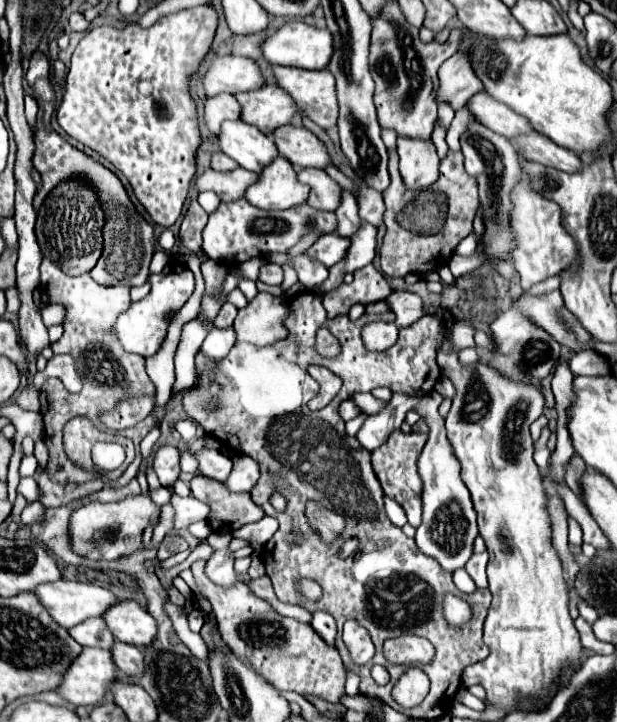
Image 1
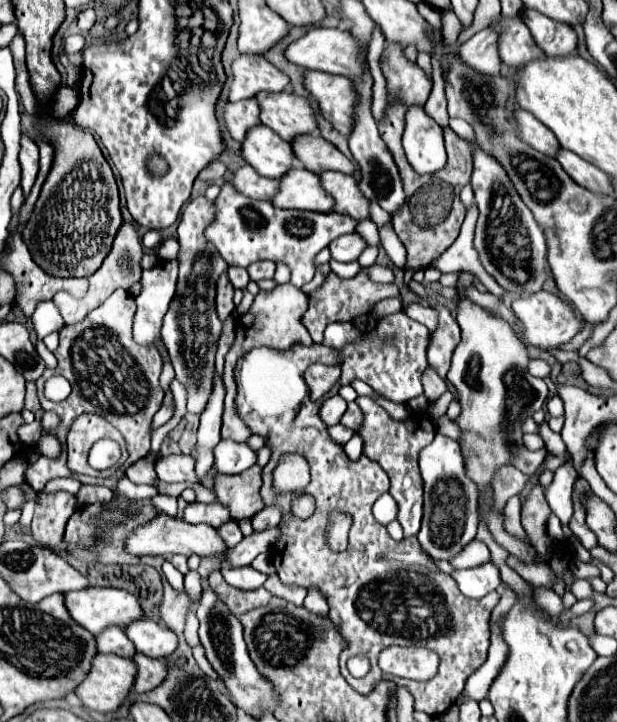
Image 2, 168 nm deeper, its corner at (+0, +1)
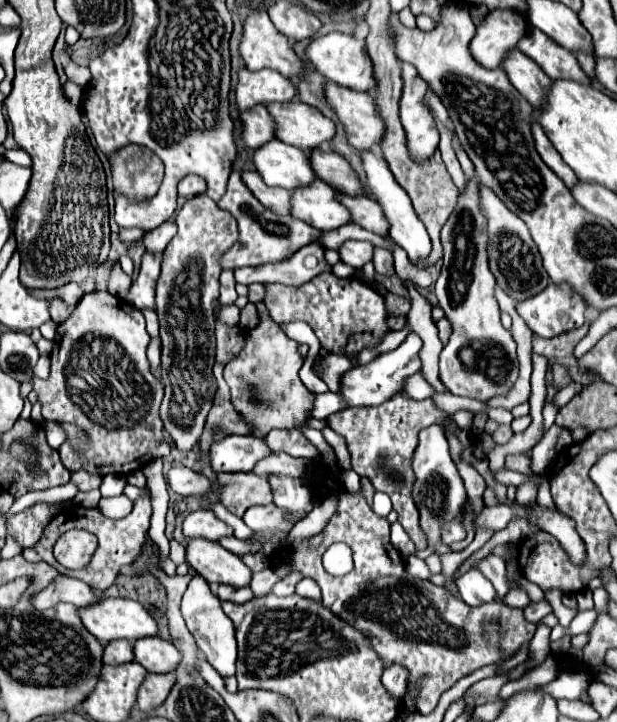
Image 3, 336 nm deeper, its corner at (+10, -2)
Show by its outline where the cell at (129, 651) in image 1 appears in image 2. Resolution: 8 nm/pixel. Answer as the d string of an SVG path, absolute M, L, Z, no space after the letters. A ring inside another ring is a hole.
M135 654L131 660L137 664L137 678L135 678L135 684L133 684L135 692L141 694L141 692L147 692L147 690L153 690L165 678L163 660L147 658L143 654Z

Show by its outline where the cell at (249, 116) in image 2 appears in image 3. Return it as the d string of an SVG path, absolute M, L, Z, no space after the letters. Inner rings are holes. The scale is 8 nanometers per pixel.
M255 105L253 109L243 111L241 119L243 119L243 141L247 147L257 149L265 145L265 141L275 139L277 123L269 115L265 105Z

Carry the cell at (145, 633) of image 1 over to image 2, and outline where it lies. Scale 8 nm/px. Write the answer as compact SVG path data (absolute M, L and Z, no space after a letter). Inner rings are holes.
M139 618L139 622L131 622L131 626L123 628L123 632L135 644L137 652L151 658L165 658L177 648L177 636L173 634L173 630L149 618Z

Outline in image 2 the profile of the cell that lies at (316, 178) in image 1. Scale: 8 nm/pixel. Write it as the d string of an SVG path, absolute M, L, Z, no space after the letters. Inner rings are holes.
M341 172L319 174L323 190L335 200L335 212L347 214L355 220L369 218L369 200L359 192L353 176Z

